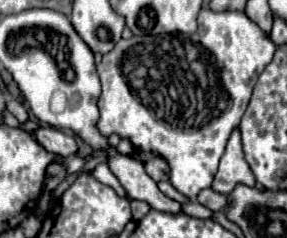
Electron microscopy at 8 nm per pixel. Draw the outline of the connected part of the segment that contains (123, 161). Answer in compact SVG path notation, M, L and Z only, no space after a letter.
M107 149L107 157L109 157L109 167L113 175L125 187L129 197L145 201L153 209L163 213L171 213L171 215L181 213L181 203L169 199L159 191L157 183L145 173L145 167L139 159L129 155L119 155L115 149Z

